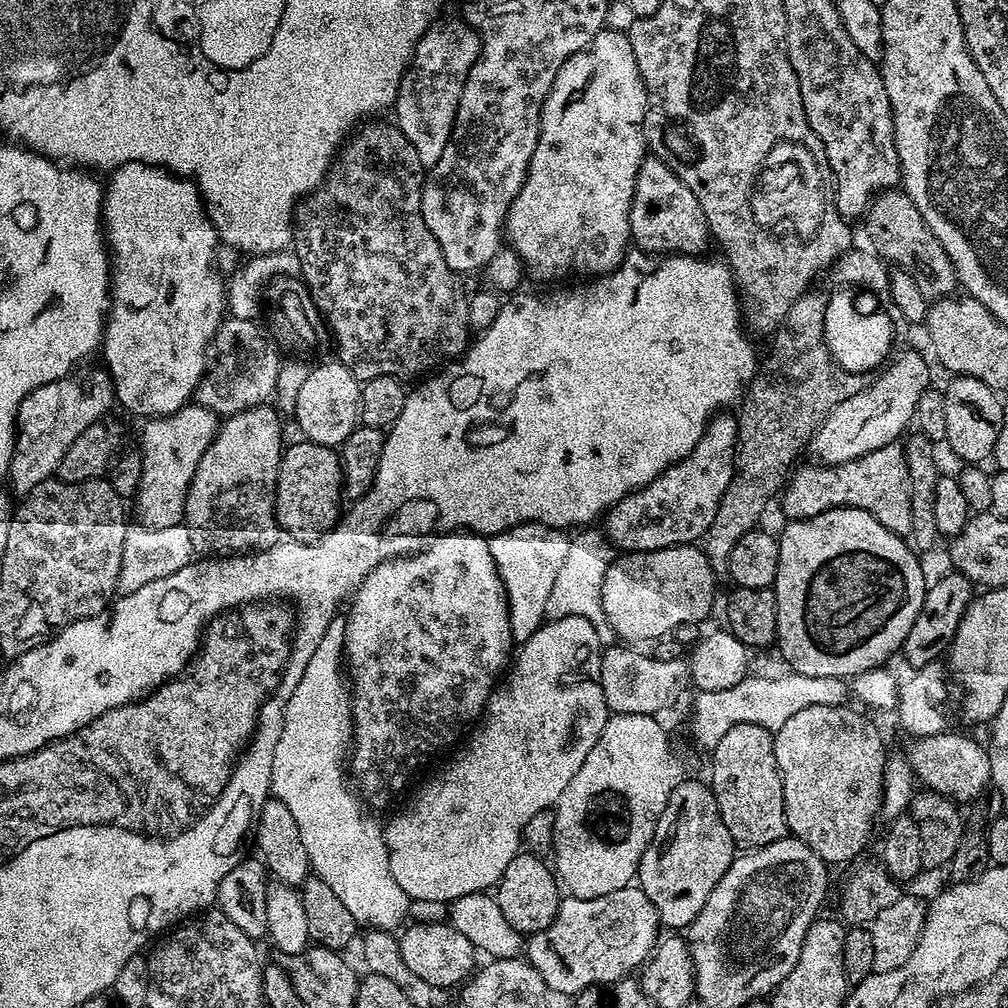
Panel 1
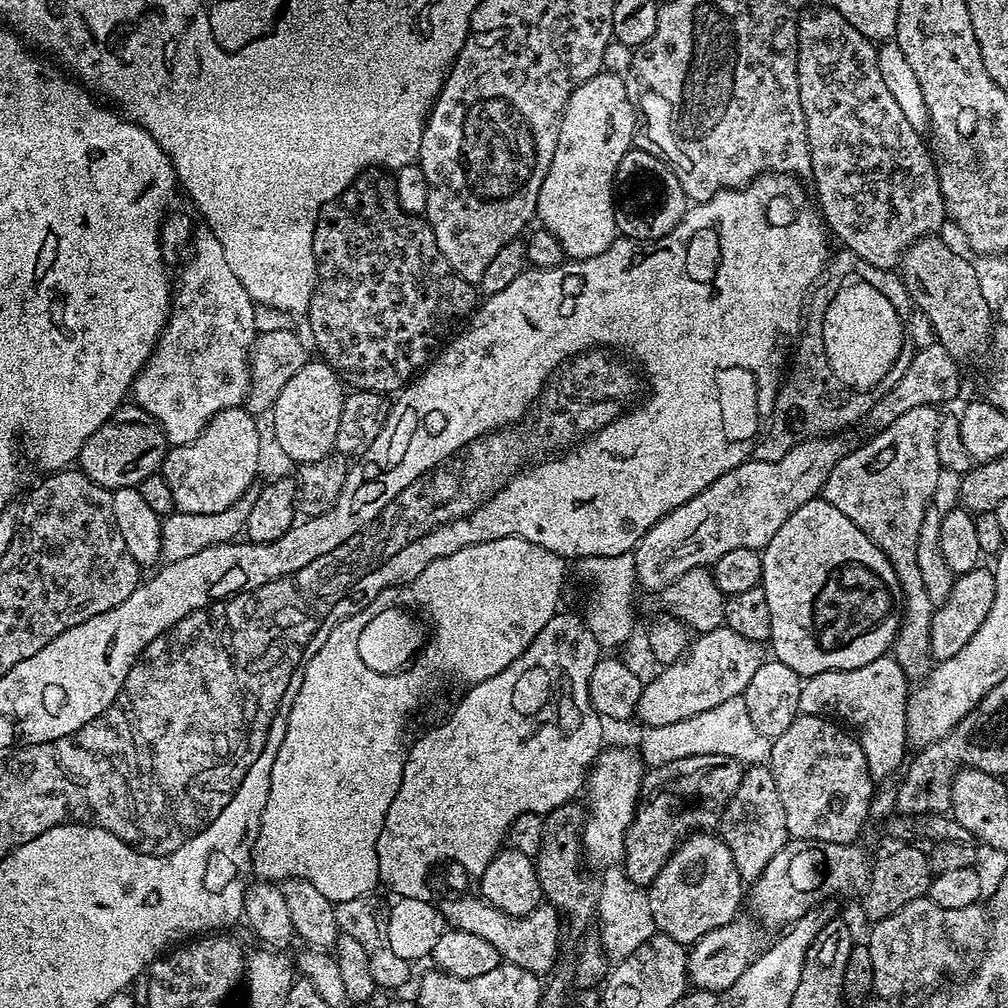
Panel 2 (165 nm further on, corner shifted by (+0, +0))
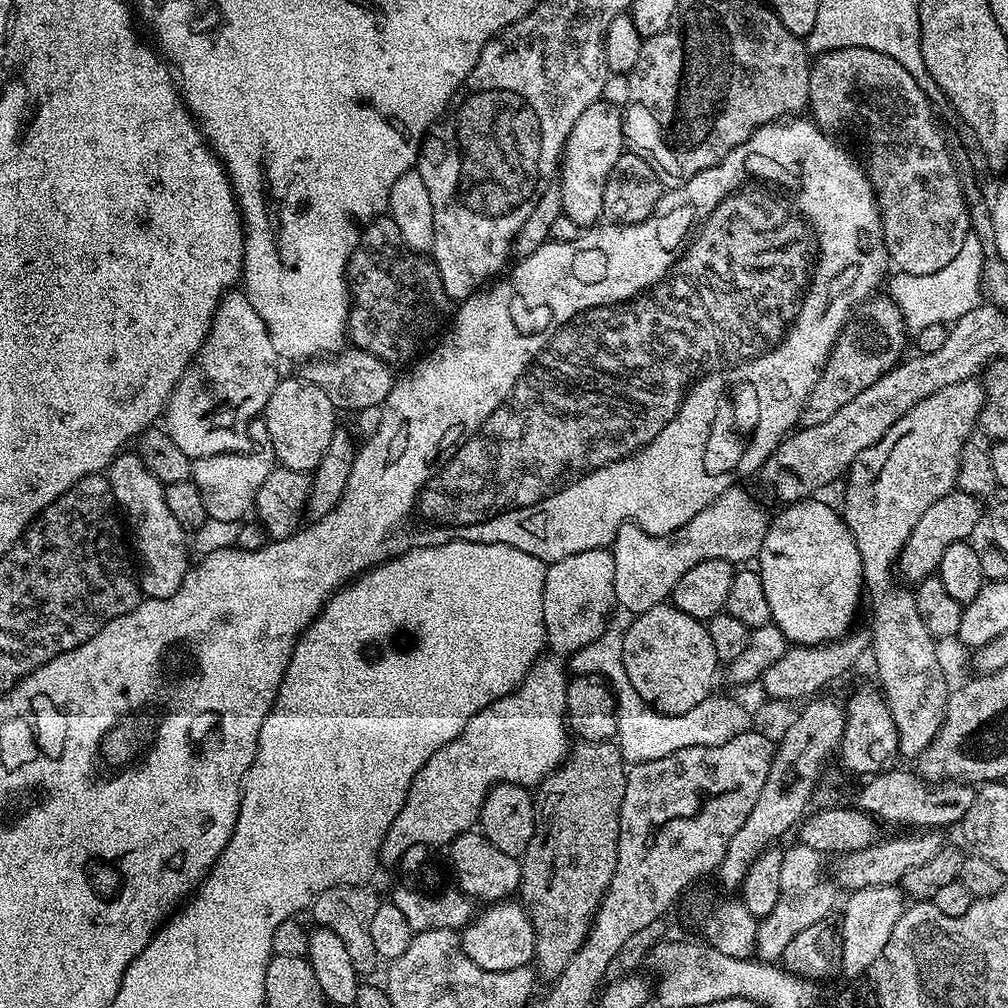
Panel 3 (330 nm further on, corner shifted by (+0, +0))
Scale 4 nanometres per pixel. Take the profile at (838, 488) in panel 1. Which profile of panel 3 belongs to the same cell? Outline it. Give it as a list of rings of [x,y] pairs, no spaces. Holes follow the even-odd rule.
[[[976,378],[954,382],[954,386],[946,386],[938,390],[938,394],[930,394],[930,398],[922,398],[922,402],[918,402],[914,410],[898,418],[898,422],[894,422],[894,426],[886,430],[884,437],[874,442],[874,446],[862,450],[862,454],[854,458],[843,481],[842,515],[862,558],[867,599],[872,599],[870,656],[876,659],[876,672],[880,675],[878,688],[894,718],[901,757],[918,758],[926,750],[926,746],[934,742],[948,713],[950,683],[944,677],[944,668],[940,665],[940,652],[936,649],[938,641],[930,634],[930,630],[926,630],[926,622],[922,622],[922,614],[918,614],[915,595],[898,579],[900,555],[910,538],[910,532],[918,523],[918,518],[922,518],[922,514],[926,514],[926,509],[934,506],[938,498],[956,488],[960,455],[965,444],[973,439],[972,431],[977,431],[983,405],[984,386]]]

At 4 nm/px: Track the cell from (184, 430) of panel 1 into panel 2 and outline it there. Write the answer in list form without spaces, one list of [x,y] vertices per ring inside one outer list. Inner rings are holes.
[[[247,407],[227,408],[214,414],[214,418],[204,428],[204,433],[194,438],[194,442],[169,447],[164,456],[162,474],[166,478],[166,486],[170,486],[177,512],[213,515],[218,511],[226,511],[242,498],[248,487],[257,483],[256,471],[260,468],[260,428],[256,425],[256,420],[257,417]]]

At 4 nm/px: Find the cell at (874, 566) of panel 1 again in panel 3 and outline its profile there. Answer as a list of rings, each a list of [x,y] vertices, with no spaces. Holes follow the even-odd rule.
[[[820,498],[797,500],[779,510],[781,512],[777,516],[775,513],[771,517],[758,557],[758,571],[770,602],[772,623],[782,630],[784,637],[793,645],[828,644],[831,640],[840,640],[855,625],[852,623],[860,608],[860,596],[862,600],[866,592],[858,546],[843,515],[837,509],[835,512],[830,505],[823,504]]]

